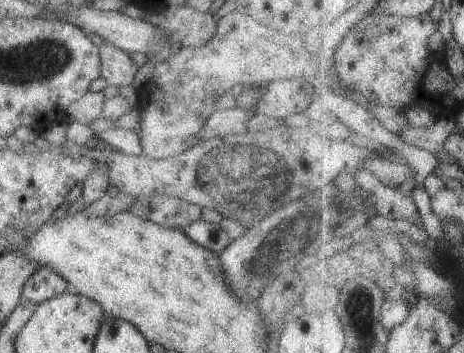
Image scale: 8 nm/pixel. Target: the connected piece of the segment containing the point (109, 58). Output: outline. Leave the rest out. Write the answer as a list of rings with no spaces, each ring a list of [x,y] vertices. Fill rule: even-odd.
[[[102,42],[98,48],[100,58],[100,77],[103,77],[107,85],[119,88],[131,85],[137,67],[131,57],[117,47]]]

